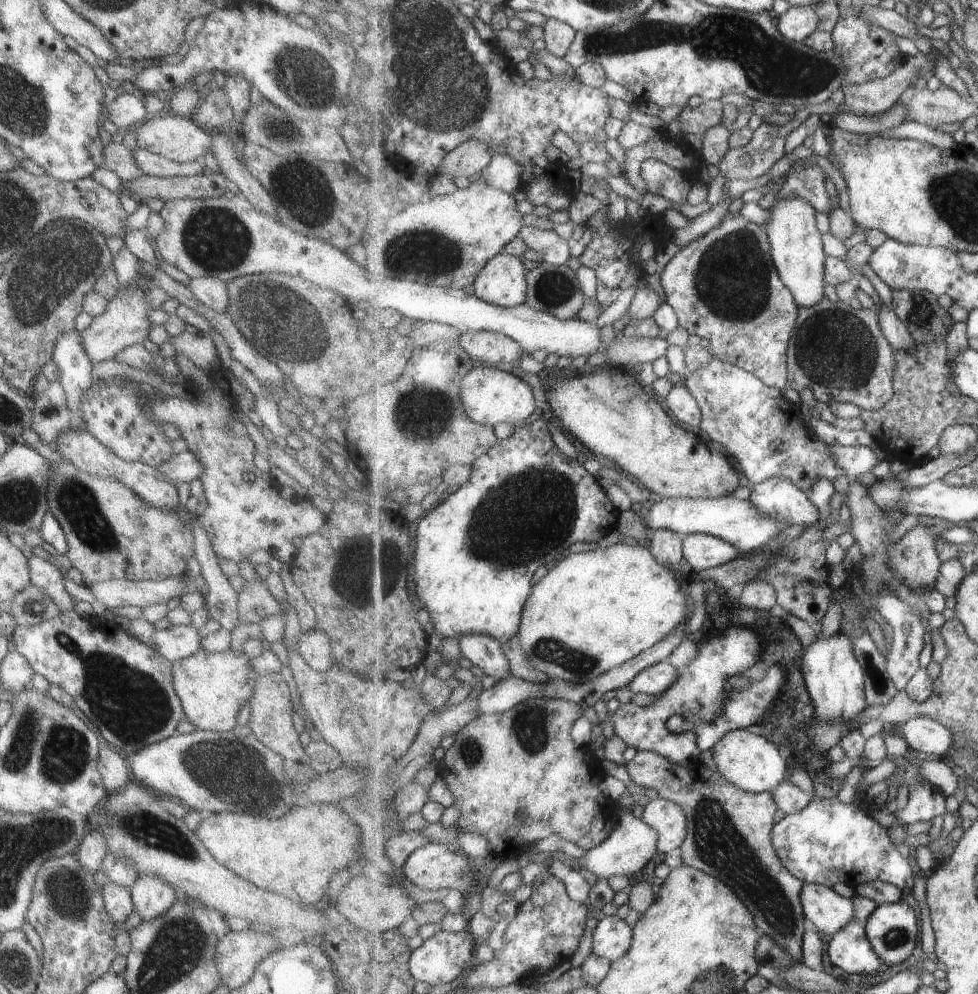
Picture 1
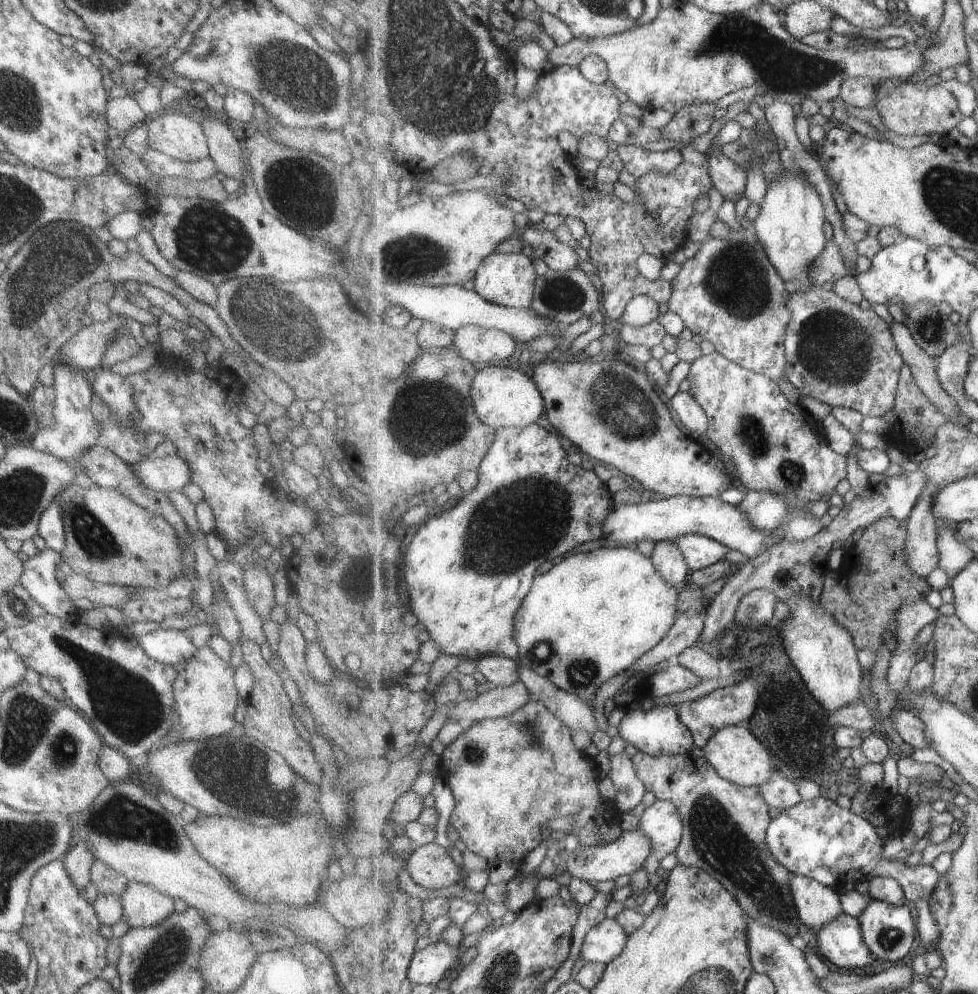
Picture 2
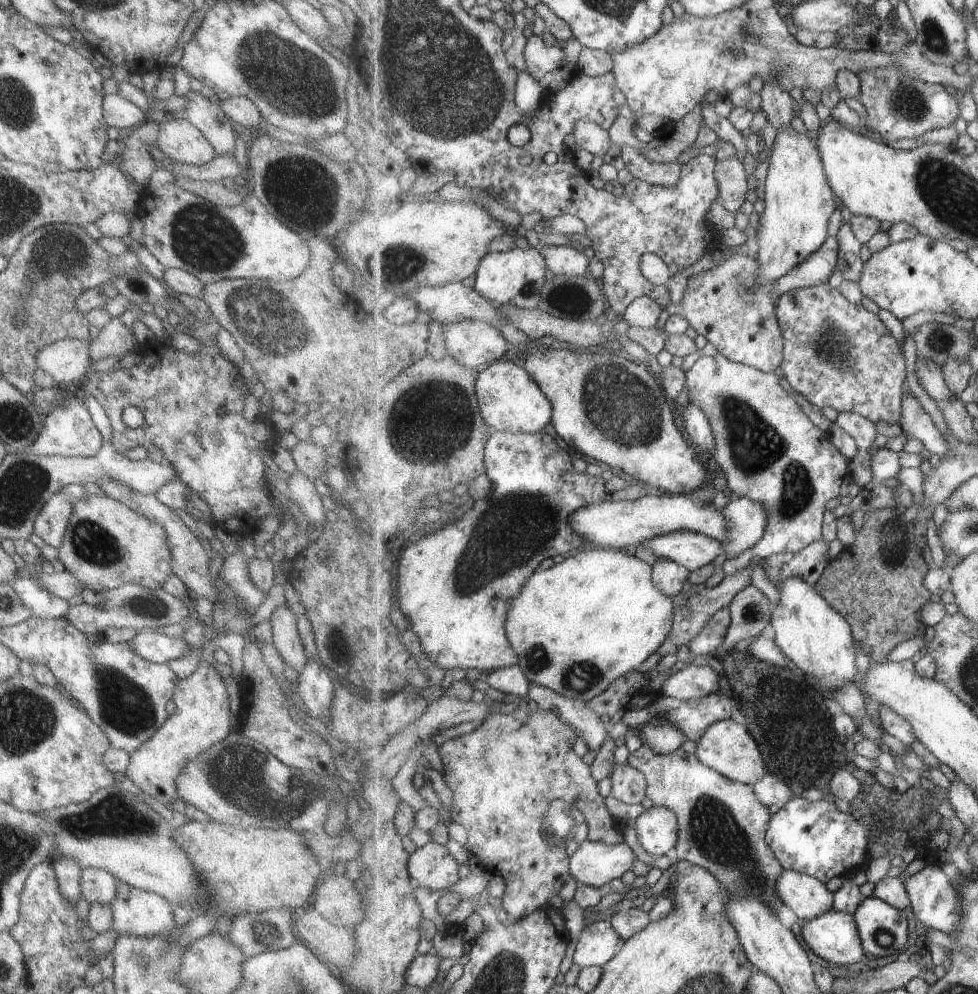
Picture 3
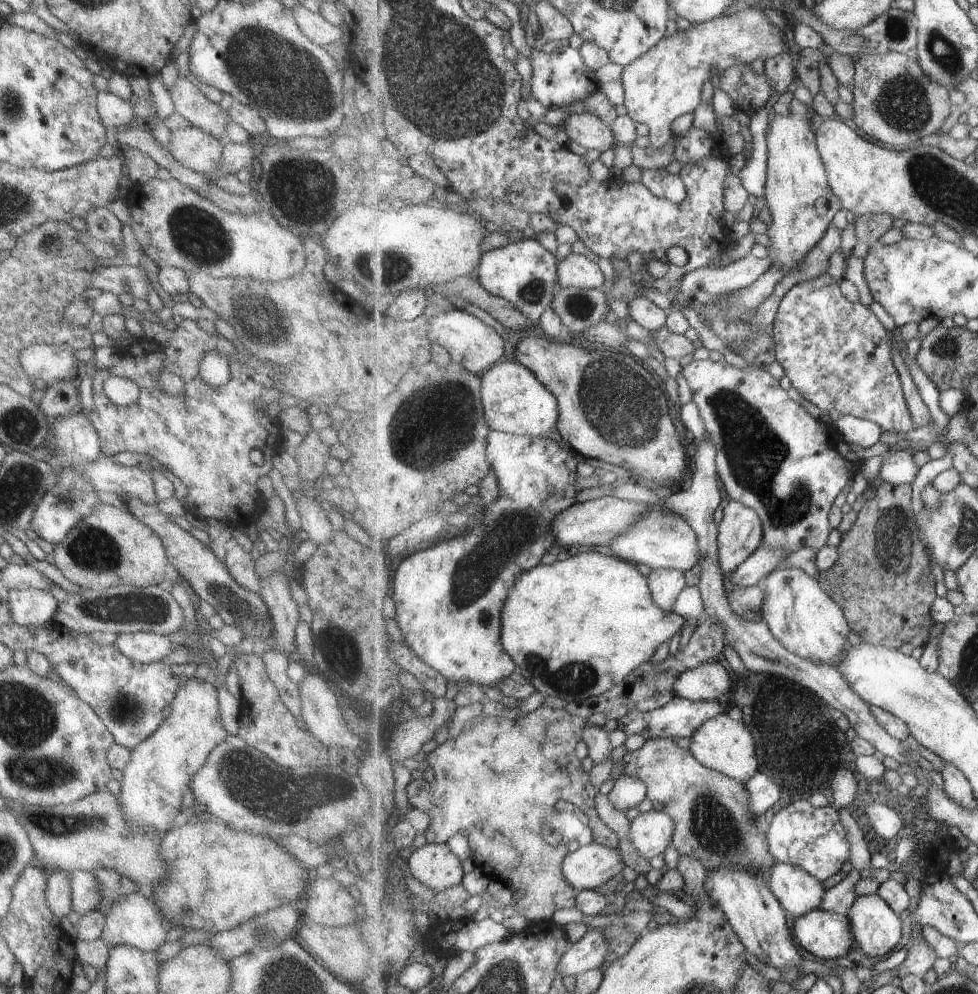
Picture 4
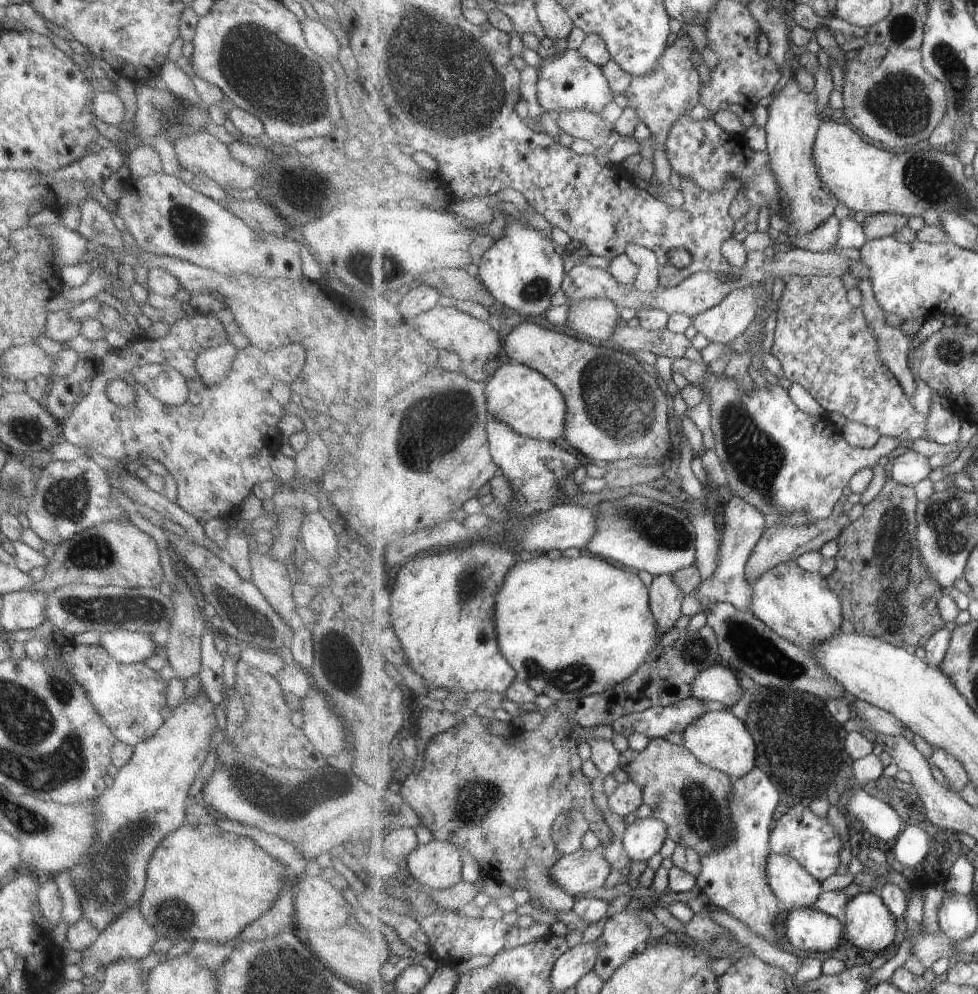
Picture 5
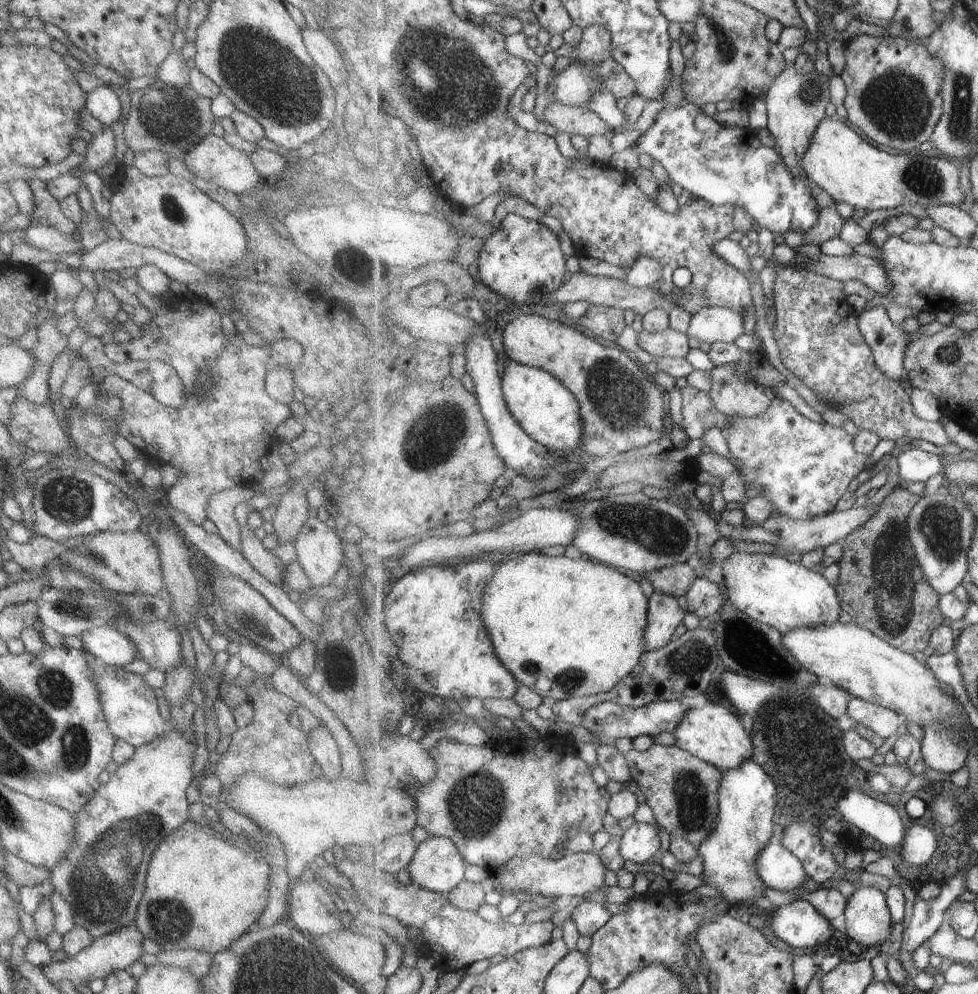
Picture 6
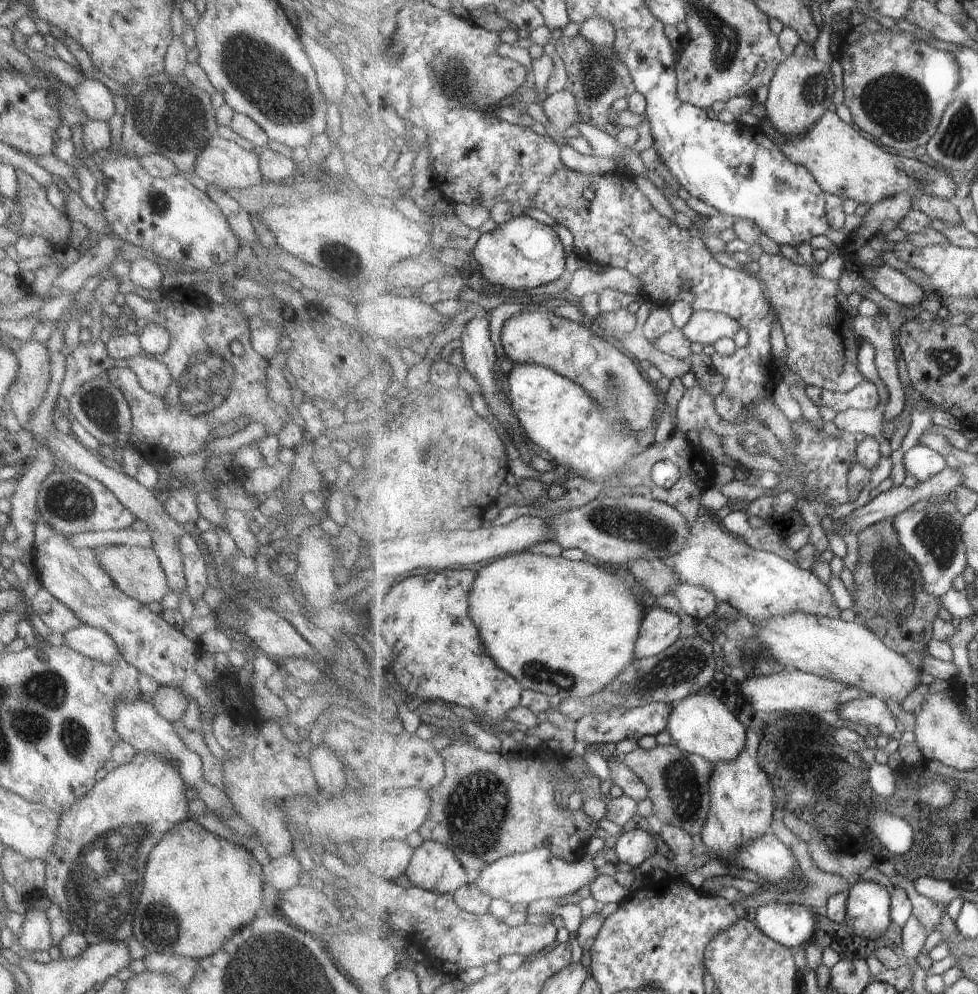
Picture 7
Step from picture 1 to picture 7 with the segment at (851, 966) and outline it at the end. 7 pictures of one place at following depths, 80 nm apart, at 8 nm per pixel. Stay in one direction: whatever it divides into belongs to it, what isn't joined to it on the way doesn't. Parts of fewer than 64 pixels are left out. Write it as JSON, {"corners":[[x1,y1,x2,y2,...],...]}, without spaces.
{"corners":[[771,903,757,909,754,920,761,930,783,946,801,946,817,934,817,922,805,905]]}

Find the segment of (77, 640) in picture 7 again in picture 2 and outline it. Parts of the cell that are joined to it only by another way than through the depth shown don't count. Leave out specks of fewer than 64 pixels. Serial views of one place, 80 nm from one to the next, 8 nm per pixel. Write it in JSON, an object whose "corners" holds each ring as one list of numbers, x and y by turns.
{"corners":[[157,629,135,639,137,646,157,663,173,665,189,659,195,653,195,646,181,630]]}

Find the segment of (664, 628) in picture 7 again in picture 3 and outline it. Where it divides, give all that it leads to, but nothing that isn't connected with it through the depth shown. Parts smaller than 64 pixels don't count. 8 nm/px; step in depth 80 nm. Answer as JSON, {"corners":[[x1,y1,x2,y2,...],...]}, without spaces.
{"corners":[[661,558,655,561,652,568,653,582,657,583,657,588,663,592,663,596,676,598,681,594,690,574,685,566,677,564,677,561,671,558]]}

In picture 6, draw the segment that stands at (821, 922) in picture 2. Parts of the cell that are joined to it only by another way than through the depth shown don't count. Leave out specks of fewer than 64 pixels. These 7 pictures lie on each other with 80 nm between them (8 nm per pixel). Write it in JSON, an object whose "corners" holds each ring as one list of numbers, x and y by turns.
{"corners":[[771,839,765,850,758,858,758,869,767,887,789,892,789,894,802,895,805,899,805,880,807,871,804,862,797,858,790,850,787,850,780,840]]}

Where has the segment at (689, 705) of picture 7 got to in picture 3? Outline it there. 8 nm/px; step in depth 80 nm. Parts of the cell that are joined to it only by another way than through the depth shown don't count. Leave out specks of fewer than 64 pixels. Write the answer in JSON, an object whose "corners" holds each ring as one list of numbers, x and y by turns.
{"corners":[[731,719,719,720,715,724,711,724,703,738,696,743,695,754,697,758,709,766,712,770,717,770,719,774,723,774,726,778,731,778,736,782,745,785,755,785,763,776,767,775,767,760,761,752,760,744,749,733,748,727,743,724,737,724]]}

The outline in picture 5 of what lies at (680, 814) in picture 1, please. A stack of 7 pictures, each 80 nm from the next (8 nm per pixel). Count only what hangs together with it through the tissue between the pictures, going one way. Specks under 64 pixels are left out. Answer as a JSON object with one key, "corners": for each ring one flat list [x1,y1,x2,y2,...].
{"corners":[[657,815,645,818,631,818,622,838,627,856,633,860,653,858,665,844,668,824]]}

